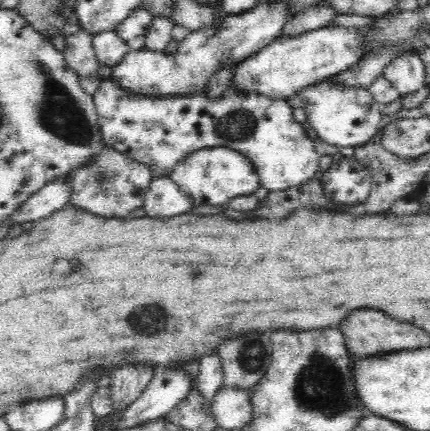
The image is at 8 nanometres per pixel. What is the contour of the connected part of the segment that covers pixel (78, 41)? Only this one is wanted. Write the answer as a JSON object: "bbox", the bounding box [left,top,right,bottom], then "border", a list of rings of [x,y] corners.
{"bbox":[64,25,99,77],"border":[[[80,25],[76,32],[64,38],[65,62],[69,63],[69,68],[80,77],[96,74],[97,66],[99,66],[92,47],[92,38],[93,35]]]}

